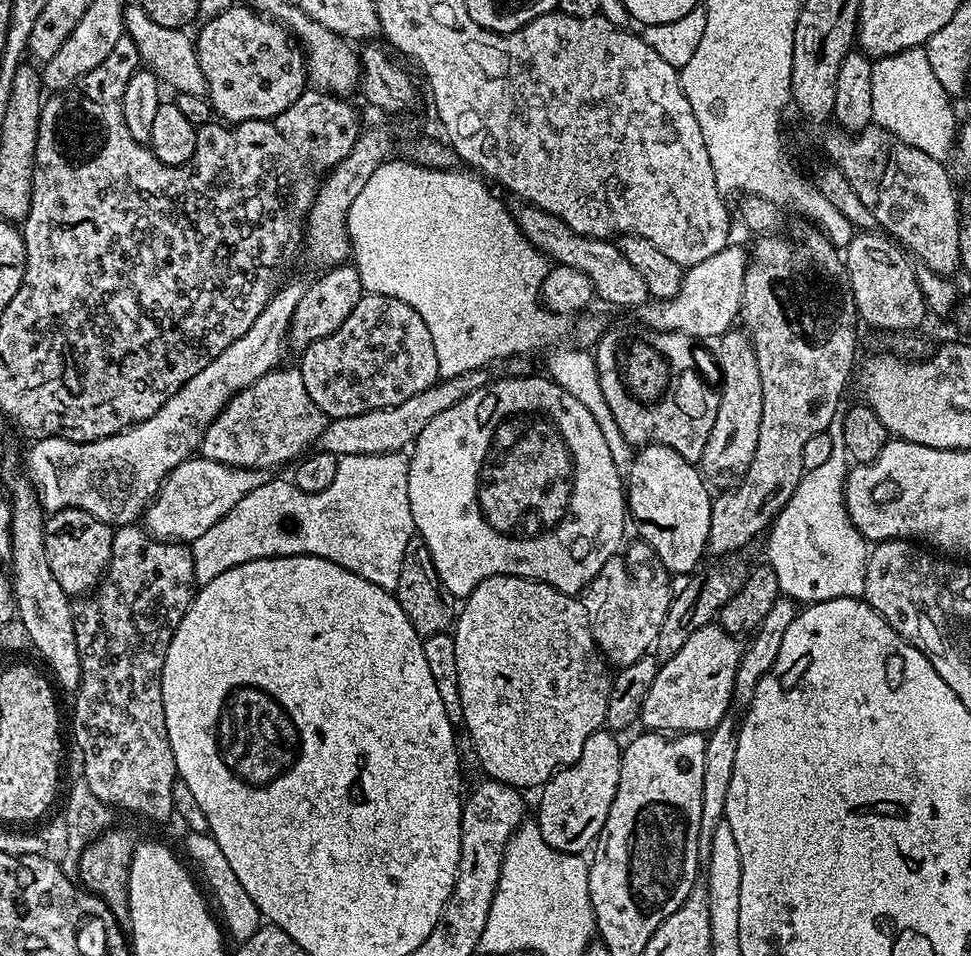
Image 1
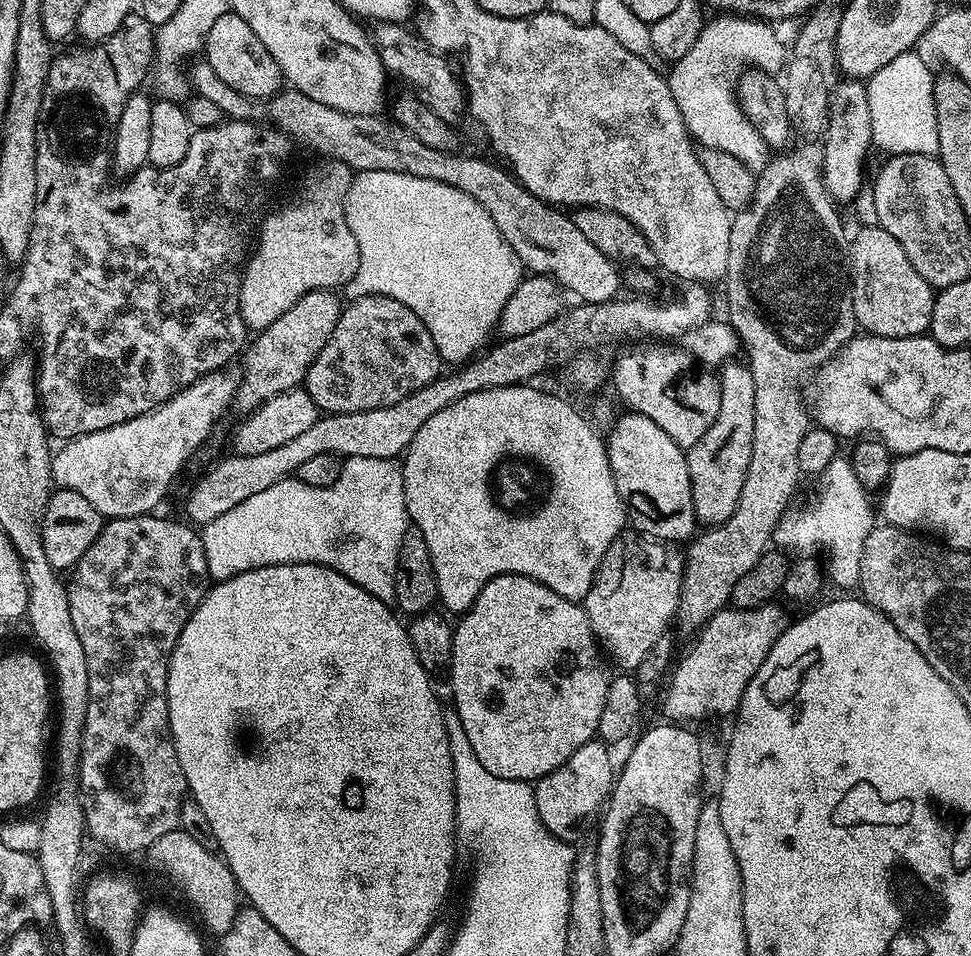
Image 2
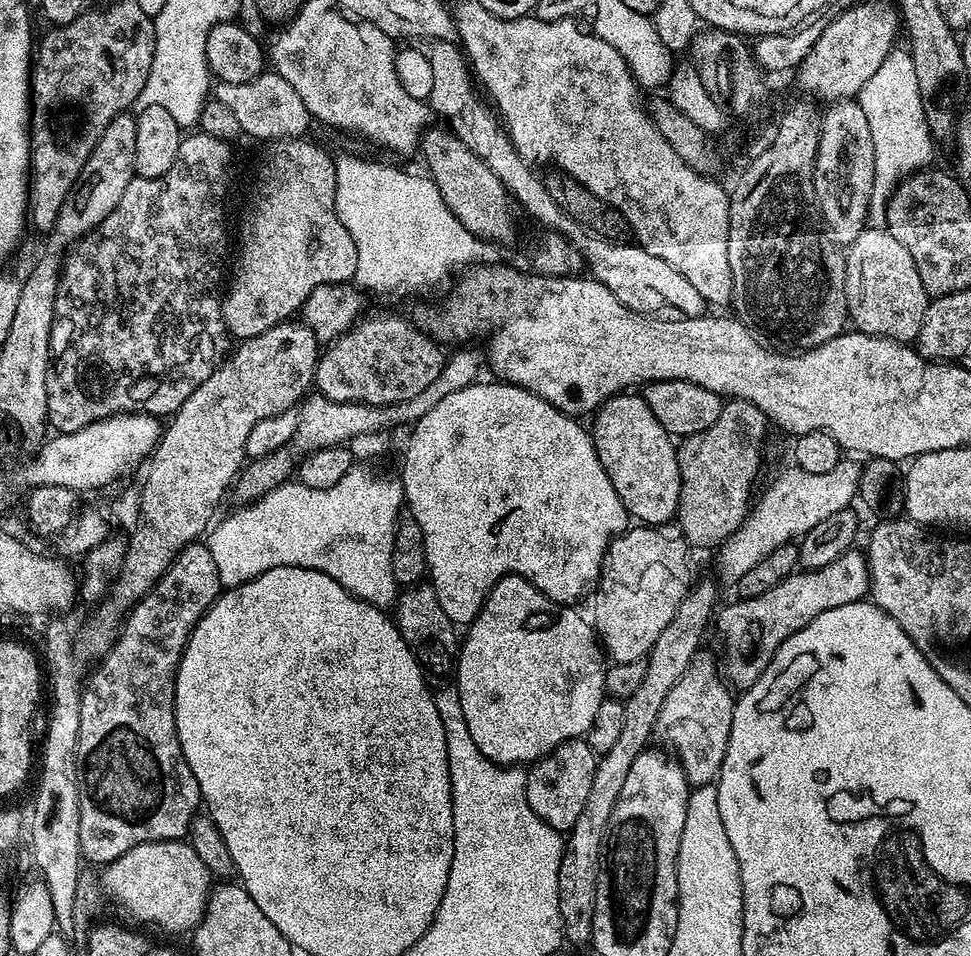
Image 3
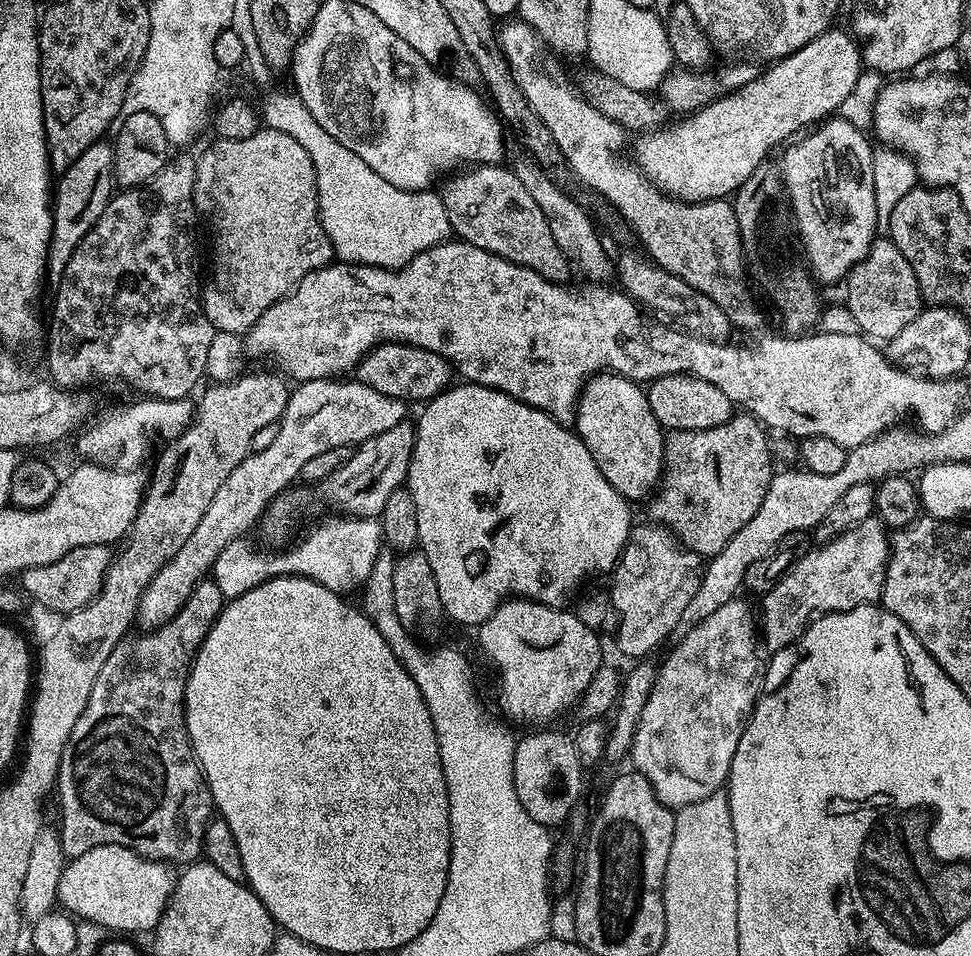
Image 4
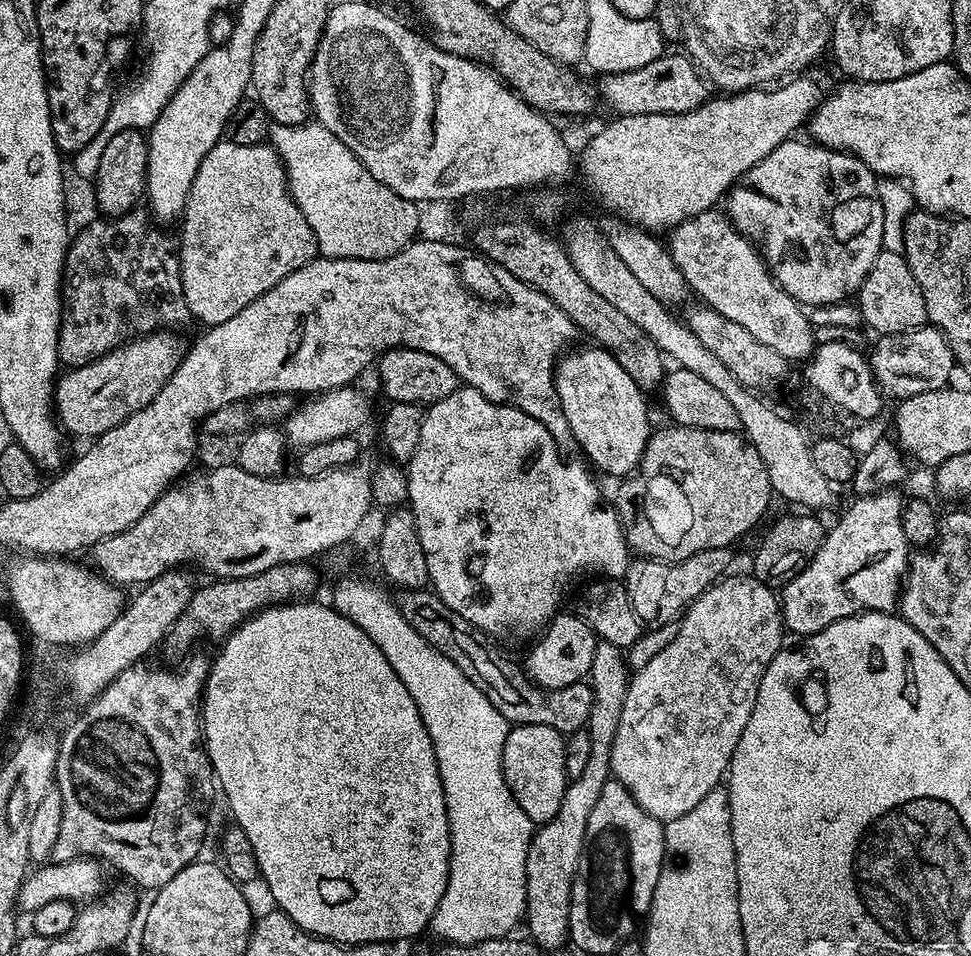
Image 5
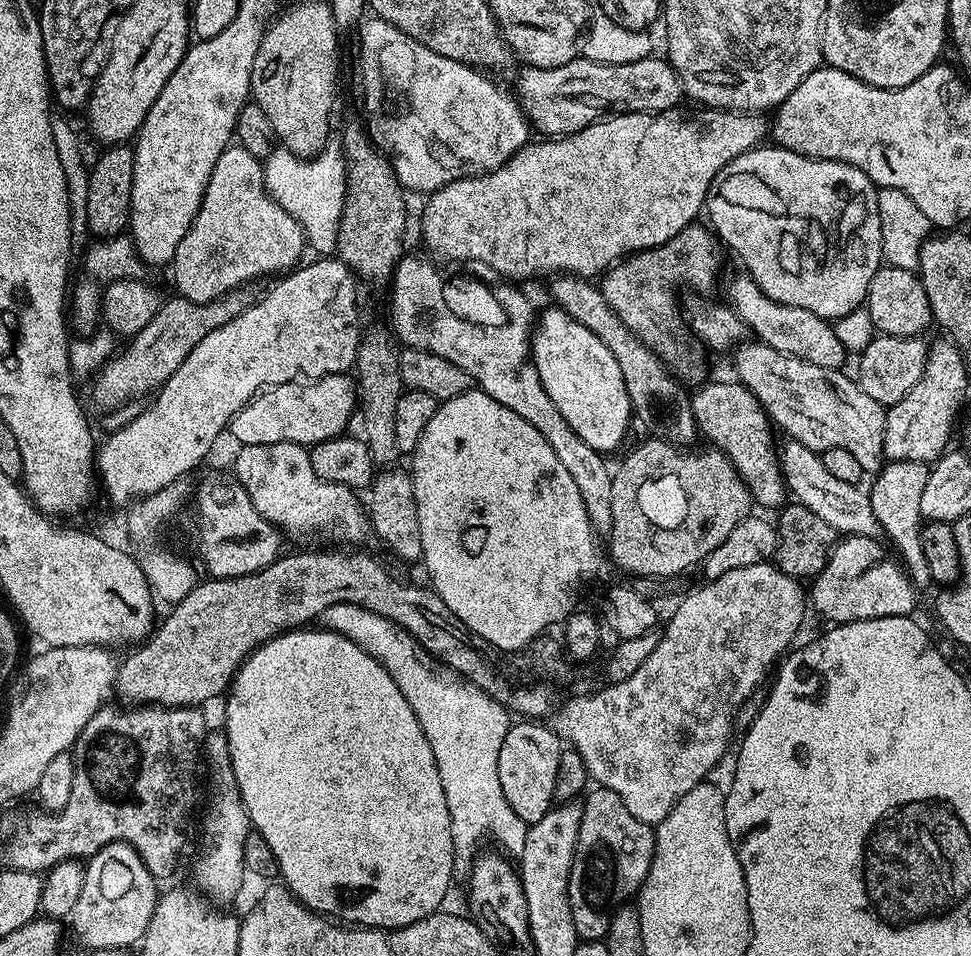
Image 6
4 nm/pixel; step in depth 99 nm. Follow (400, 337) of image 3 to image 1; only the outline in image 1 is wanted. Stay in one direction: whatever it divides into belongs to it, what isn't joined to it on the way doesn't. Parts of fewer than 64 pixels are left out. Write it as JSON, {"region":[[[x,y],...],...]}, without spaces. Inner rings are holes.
{"region":[[[361,296],[358,306],[350,310],[346,322],[342,322],[342,326],[338,326],[334,334],[318,338],[318,342],[303,349],[299,356],[298,370],[302,374],[303,384],[306,385],[306,394],[314,398],[314,406],[318,406],[318,410],[322,410],[325,417],[333,420],[398,406],[398,402],[406,402],[406,398],[422,394],[422,390],[441,379],[438,354],[434,354],[434,342],[430,338],[430,330],[426,330],[426,322],[418,318],[418,310],[389,296]]]}

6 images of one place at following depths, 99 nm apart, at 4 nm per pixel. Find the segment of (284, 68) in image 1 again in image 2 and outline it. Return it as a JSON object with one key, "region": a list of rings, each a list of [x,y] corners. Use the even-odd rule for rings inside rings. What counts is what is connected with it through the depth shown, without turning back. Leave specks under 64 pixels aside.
{"region":[[[231,10],[211,27],[202,56],[210,66],[214,66],[214,74],[218,74],[218,78],[222,78],[230,90],[236,90],[250,100],[263,102],[281,91],[285,83],[278,62],[270,58],[270,50],[266,50],[258,34],[254,34],[254,30],[250,30],[250,26],[246,26],[246,22],[242,22],[242,18],[238,18]]]}

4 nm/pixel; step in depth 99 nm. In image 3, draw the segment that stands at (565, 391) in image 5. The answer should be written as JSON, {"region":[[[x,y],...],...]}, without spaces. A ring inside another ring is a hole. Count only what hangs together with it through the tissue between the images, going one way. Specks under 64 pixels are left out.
{"region":[[[643,395],[611,396],[591,417],[590,431],[598,458],[629,517],[637,516],[644,526],[664,526],[675,521],[680,510],[677,445],[658,418],[654,418]]]}

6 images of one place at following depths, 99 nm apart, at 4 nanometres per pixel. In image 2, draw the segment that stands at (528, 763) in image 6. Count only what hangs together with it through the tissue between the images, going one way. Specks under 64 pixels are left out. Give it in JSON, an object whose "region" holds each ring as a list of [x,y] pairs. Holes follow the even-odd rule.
{"region":[[[593,738],[590,742],[578,746],[578,750],[574,750],[574,754],[570,754],[570,758],[566,758],[566,762],[558,766],[558,770],[535,781],[538,818],[542,818],[550,834],[560,840],[576,842],[587,830],[588,823],[592,819],[595,821],[598,813],[607,805],[614,783],[612,756],[608,752],[611,752],[609,745],[599,738]]]}

